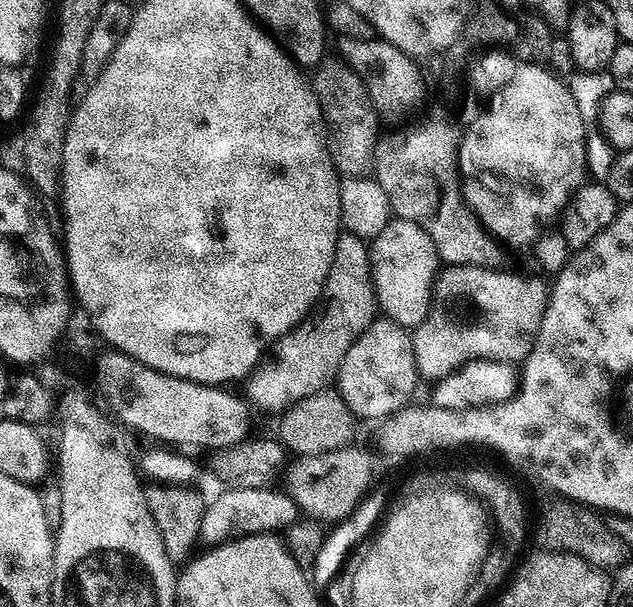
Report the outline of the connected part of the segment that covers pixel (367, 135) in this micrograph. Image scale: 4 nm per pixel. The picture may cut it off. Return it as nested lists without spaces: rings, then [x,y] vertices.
[[[339,58],[325,59],[315,69],[310,83],[324,115],[328,153],[341,177],[368,176],[376,163],[376,142],[381,139],[378,113],[372,106],[366,86],[354,70]]]

